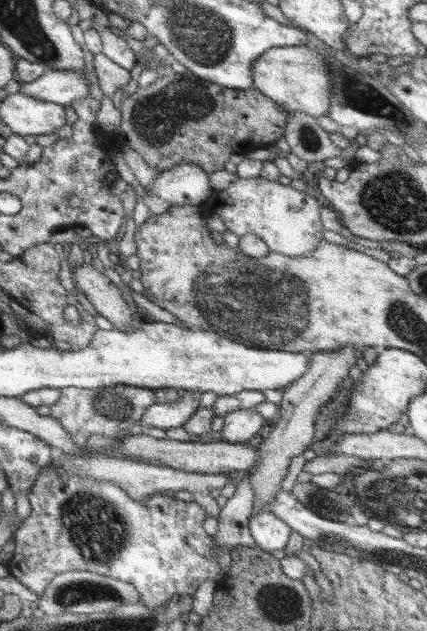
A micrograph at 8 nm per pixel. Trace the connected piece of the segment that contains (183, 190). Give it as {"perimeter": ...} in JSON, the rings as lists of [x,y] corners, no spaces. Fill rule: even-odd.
{"perimeter":[[[183,163],[172,169],[160,172],[149,187],[152,193],[175,208],[185,205],[198,206],[211,194],[208,175],[200,165]]]}

